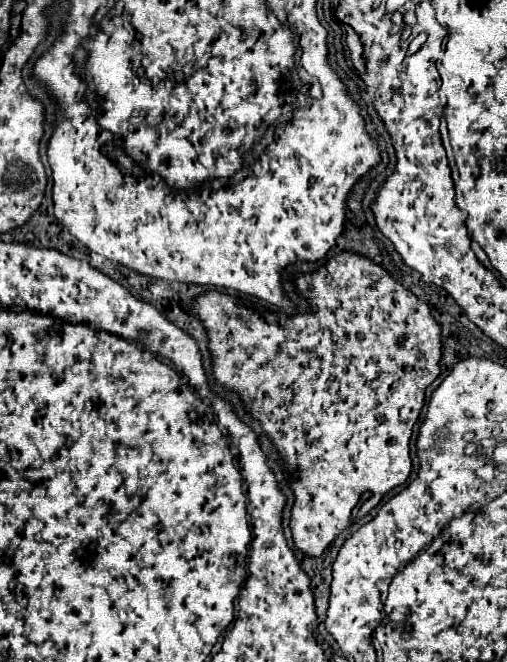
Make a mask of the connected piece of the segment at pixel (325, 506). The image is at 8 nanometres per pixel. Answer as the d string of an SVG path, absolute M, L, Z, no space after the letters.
M340 252L332 256L320 270L304 276L296 276L296 288L298 292L312 304L312 310L296 316L280 316L278 324L266 324L252 308L238 305L235 300L225 294L210 290L202 296L198 296L198 304L194 304L194 312L200 316L208 330L210 338L210 352L212 352L212 364L214 364L214 376L220 386L226 386L234 392L238 392L250 410L250 414L260 420L266 434L272 438L278 452L286 458L290 464L298 464L298 480L292 484L296 502L292 508L290 528L294 534L294 544L308 556L320 556L332 540L350 526L356 518L366 516L380 500L382 496L400 486L408 480L412 472L412 460L410 460L410 436L412 426L418 420L418 414L424 406L424 390L438 378L440 374L440 358L442 358L442 342L440 342L440 326L430 314L428 304L418 300L410 290L406 290L402 284L390 278L390 274L376 266L372 260L354 254L354 252Z

